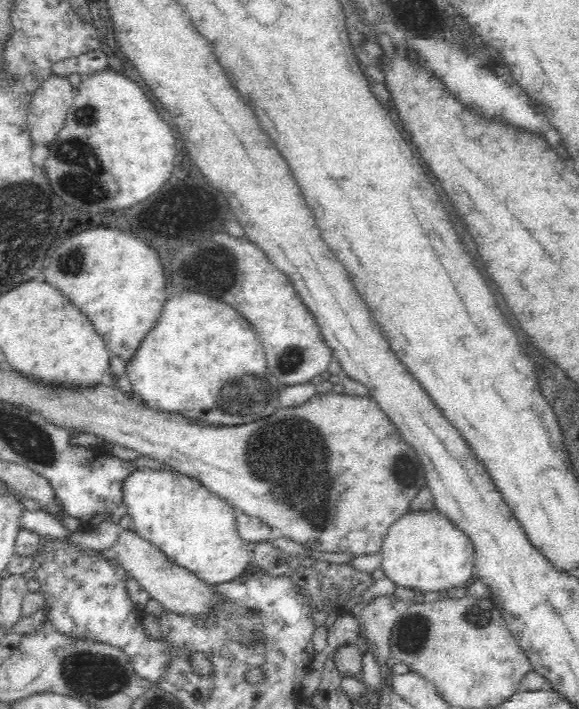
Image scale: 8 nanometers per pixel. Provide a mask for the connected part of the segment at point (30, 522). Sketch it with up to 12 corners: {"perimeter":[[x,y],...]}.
{"perimeter":[[44,510],[18,512],[20,529],[70,539],[77,533]]}

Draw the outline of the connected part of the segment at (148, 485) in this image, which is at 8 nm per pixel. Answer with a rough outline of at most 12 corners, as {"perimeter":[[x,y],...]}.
{"perimeter":[[138,469],[123,486],[144,538],[204,585],[251,562],[237,510],[195,478]]}

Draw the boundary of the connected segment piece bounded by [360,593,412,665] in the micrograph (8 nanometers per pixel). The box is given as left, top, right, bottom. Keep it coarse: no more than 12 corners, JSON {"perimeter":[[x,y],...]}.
{"perimeter":[[376,596],[361,610],[369,650],[390,661],[394,623],[412,602]]}

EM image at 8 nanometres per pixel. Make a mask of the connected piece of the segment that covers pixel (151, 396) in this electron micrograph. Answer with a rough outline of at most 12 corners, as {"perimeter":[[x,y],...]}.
{"perimeter":[[172,296],[127,375],[144,406],[258,422],[280,381],[249,323]]}

